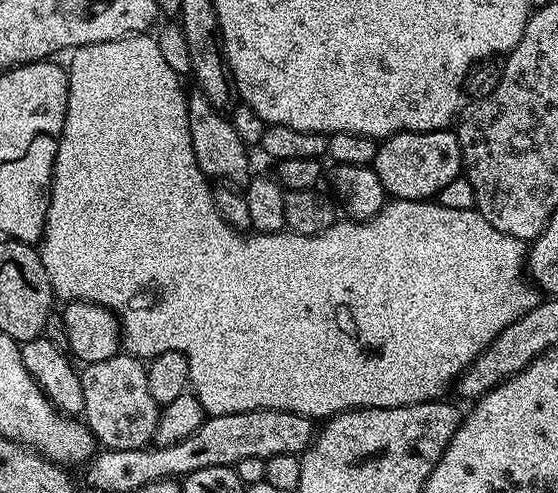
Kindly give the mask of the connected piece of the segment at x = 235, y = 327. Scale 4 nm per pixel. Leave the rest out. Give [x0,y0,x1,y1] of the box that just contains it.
[40,33,540,421]

